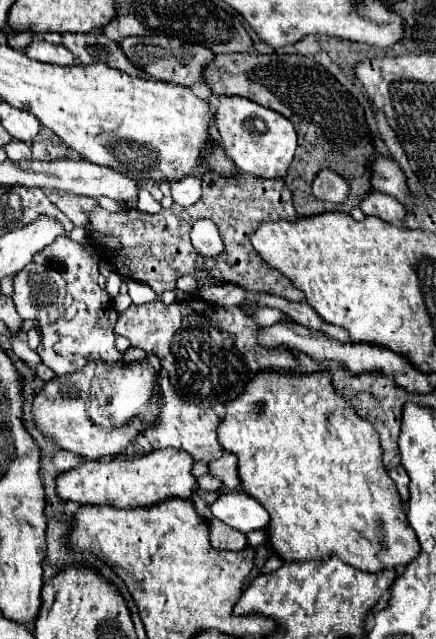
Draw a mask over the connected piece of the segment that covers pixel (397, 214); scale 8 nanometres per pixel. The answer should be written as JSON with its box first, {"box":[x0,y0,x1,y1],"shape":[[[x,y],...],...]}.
{"box":[361,191,407,225],"shape":[[[371,191],[371,197],[367,197],[361,203],[361,211],[365,215],[379,217],[391,225],[403,225],[405,217],[407,217],[407,209],[397,199],[391,199],[389,195],[383,195],[377,191]]]}

